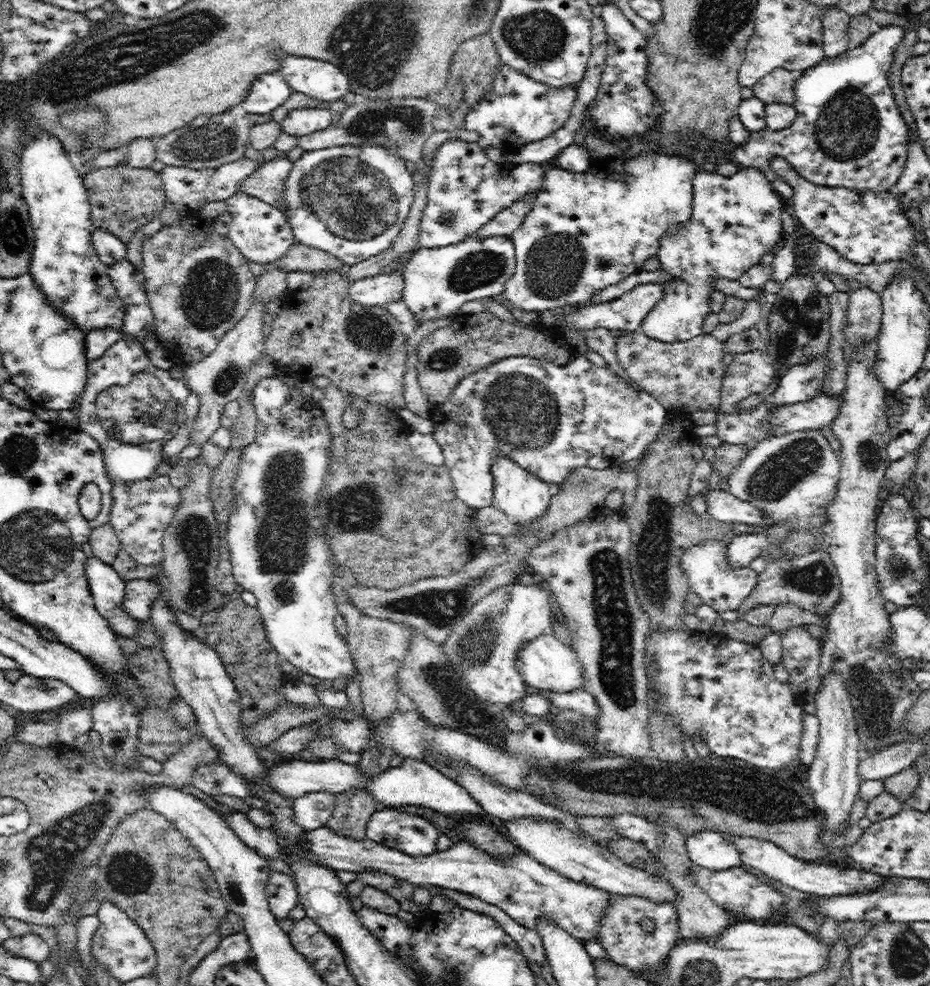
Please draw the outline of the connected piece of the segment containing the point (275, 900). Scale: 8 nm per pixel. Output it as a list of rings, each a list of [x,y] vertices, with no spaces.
[[[272,870],[265,891],[270,911],[276,921],[286,919],[288,914],[300,904],[296,883],[286,872]]]

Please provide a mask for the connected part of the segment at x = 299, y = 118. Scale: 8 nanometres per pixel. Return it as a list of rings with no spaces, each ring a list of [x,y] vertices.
[[[322,107],[294,109],[289,112],[277,129],[297,137],[324,130],[331,124],[332,111]]]

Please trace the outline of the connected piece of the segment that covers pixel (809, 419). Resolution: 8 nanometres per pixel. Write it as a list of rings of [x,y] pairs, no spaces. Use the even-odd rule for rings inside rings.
[[[820,391],[807,401],[790,404],[790,406],[772,406],[770,414],[773,432],[778,434],[792,433],[802,430],[831,427],[832,422],[844,404],[841,395],[827,396]]]

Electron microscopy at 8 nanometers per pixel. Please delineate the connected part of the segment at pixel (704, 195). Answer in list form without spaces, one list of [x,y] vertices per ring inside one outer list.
[[[744,166],[734,175],[724,176],[717,172],[698,170],[693,178],[693,206],[690,220],[676,230],[668,230],[660,240],[657,258],[662,270],[672,280],[662,282],[664,296],[645,317],[640,330],[649,338],[660,342],[687,342],[704,334],[703,326],[709,313],[710,294],[717,280],[727,278],[738,280],[749,268],[760,262],[765,252],[780,246],[784,232],[782,231],[782,212],[788,202],[772,188],[771,182],[757,168]]]

